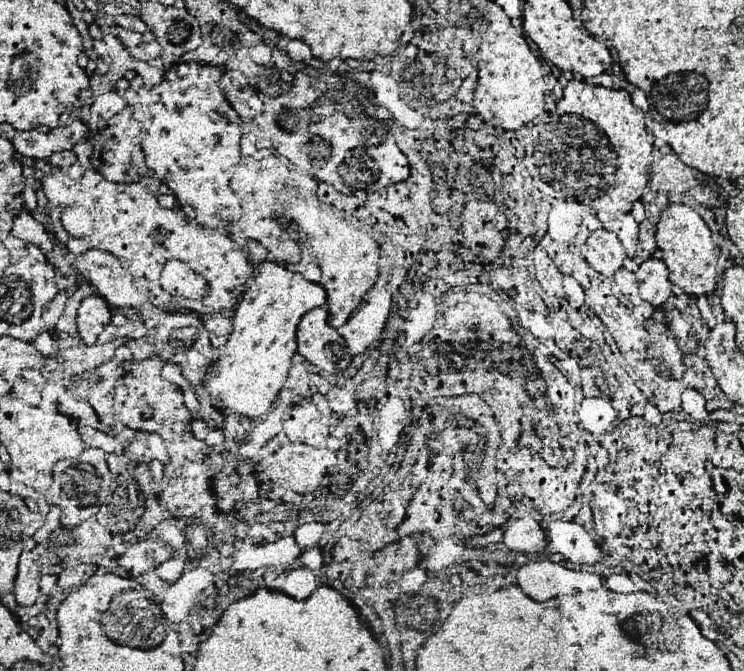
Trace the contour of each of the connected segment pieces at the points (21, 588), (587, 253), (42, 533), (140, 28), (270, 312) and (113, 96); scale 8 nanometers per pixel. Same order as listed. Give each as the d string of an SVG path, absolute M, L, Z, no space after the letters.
M24 551L20 555L18 577L16 577L14 587L12 587L12 595L18 601L18 605L28 607L28 605L32 605L36 601L36 597L40 595L38 579L40 579L40 571L38 571L32 555L28 551Z
M598 229L586 239L582 247L582 257L596 273L612 275L622 265L626 251L614 233Z
M50 505L50 511L48 511L48 515L46 515L46 521L44 521L44 525L38 529L38 533L34 535L34 539L36 539L36 541L46 539L46 535L56 527L58 519L60 519L60 511L58 511L54 505Z
M130 13L130 15L118 15L118 17L116 17L116 25L122 27L122 29L138 31L138 33L144 33L144 31L146 31L144 21L142 21L136 13Z
M264 259L248 283L250 287L242 293L234 317L232 331L220 357L210 365L206 393L224 403L232 413L244 417L260 417L278 395L290 357L294 353L296 325L304 311L326 303L326 291L322 285L304 279L300 273L288 269L280 261Z
M100 93L90 103L90 113L86 117L86 126L89 131L97 131L104 126L104 121L114 117L124 107L124 101L118 93Z

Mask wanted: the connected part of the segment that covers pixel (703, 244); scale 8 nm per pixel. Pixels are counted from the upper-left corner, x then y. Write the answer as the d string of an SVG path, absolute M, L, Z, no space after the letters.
M670 203L662 211L656 229L656 245L664 255L662 259L668 267L670 282L682 289L686 295L692 297L710 295L716 289L718 275L716 275L716 255L714 255L712 235L706 223L688 205Z

